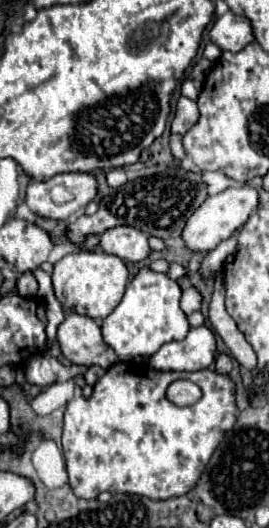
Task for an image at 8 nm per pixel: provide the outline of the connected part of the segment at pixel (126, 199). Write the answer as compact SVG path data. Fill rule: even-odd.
M171 165L151 177L131 179L125 185L113 189L111 195L101 199L99 211L95 215L81 215L77 221L69 223L69 239L73 243L81 243L85 235L101 235L117 225L135 227L143 231L147 237L179 239L185 229L185 221L191 217L195 209L203 205L207 197L207 185L203 183L201 173L185 171L179 165Z

